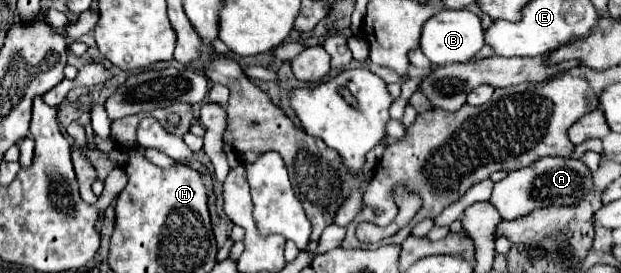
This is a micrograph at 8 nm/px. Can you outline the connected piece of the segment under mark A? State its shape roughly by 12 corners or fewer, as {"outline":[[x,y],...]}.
{"outline":[[543,157],[495,183],[491,203],[513,221],[593,191],[581,159]]}

